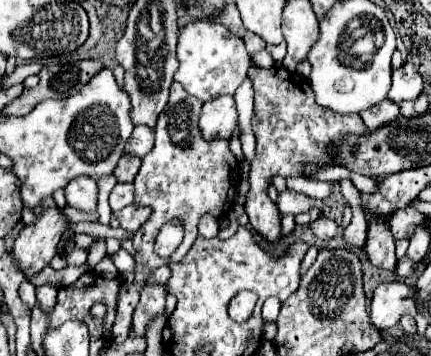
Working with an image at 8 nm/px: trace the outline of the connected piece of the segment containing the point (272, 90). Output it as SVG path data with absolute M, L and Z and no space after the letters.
M250 65L248 77L254 85L254 117L252 127L256 135L256 157L250 169L250 191L246 195L246 213L250 225L270 241L280 239L280 217L276 205L268 197L272 177L306 177L312 171L334 167L334 143L348 139L348 135L364 135L366 125L360 115L338 115L330 109L318 107L308 79L282 65L262 69Z

